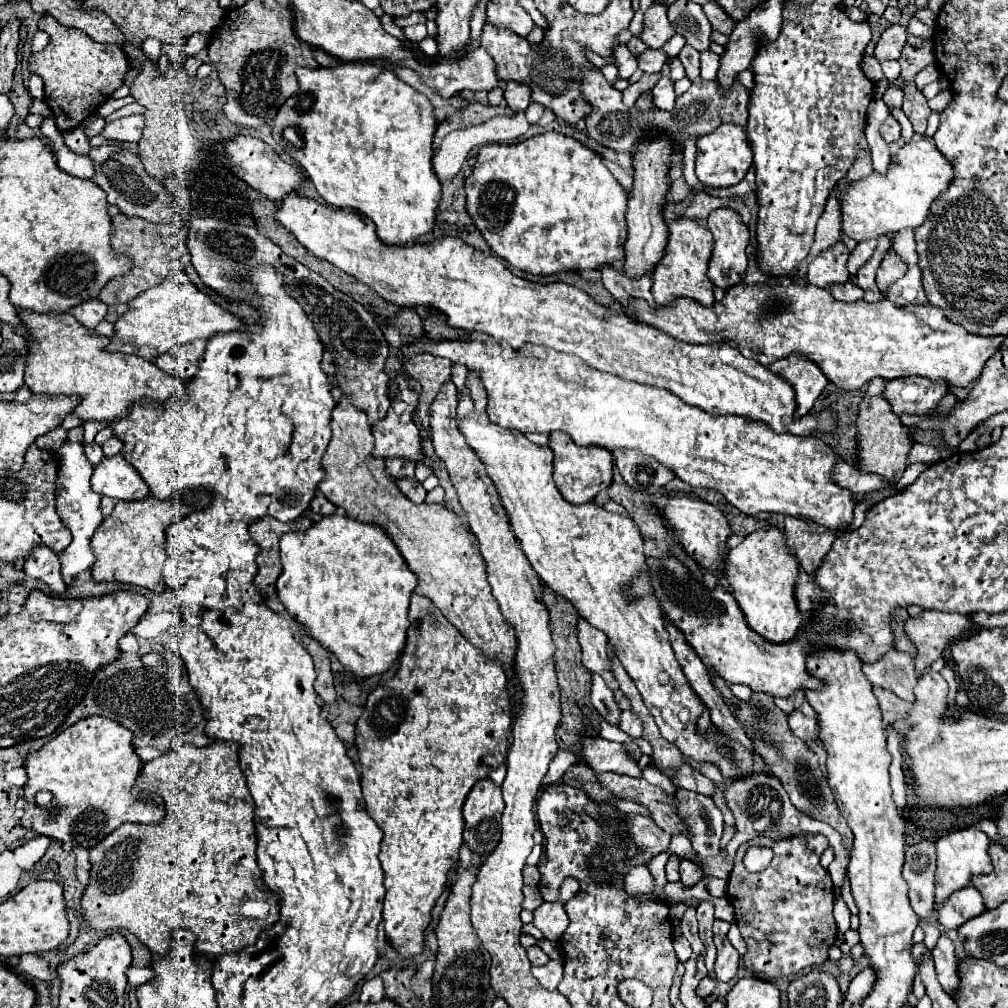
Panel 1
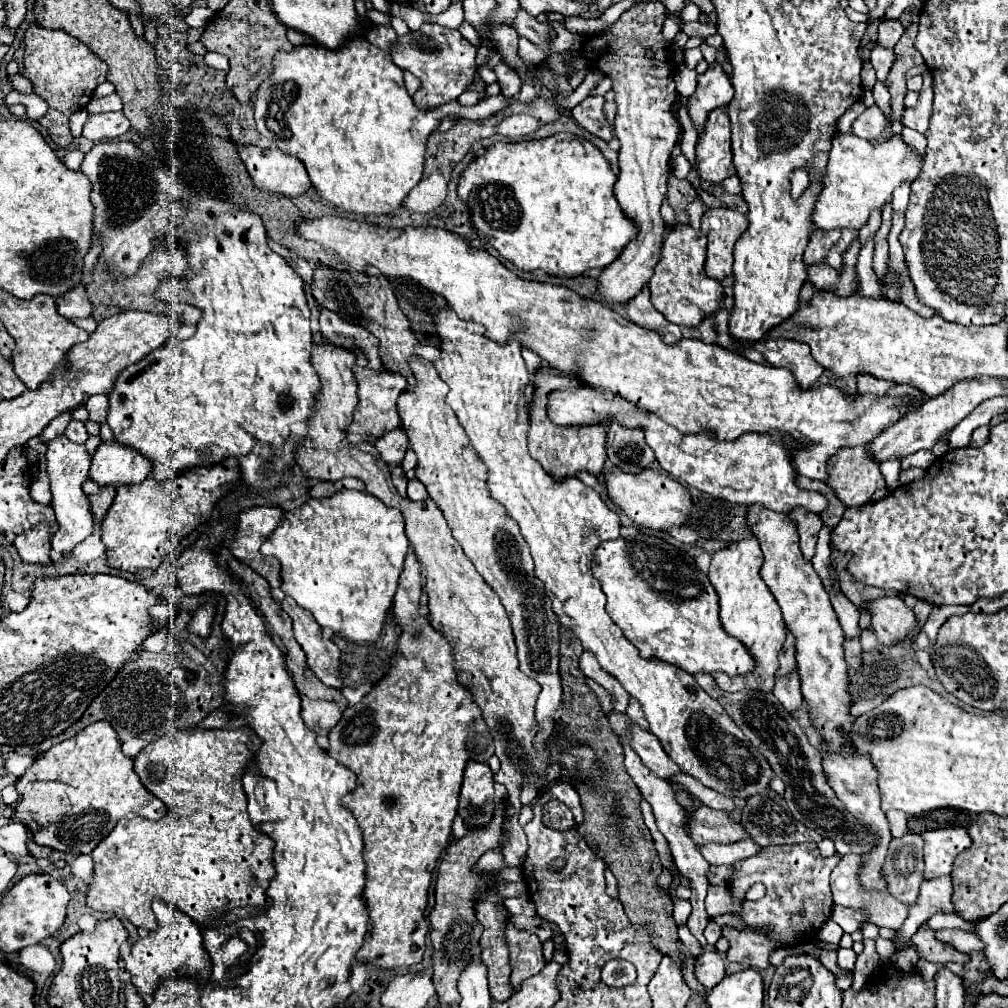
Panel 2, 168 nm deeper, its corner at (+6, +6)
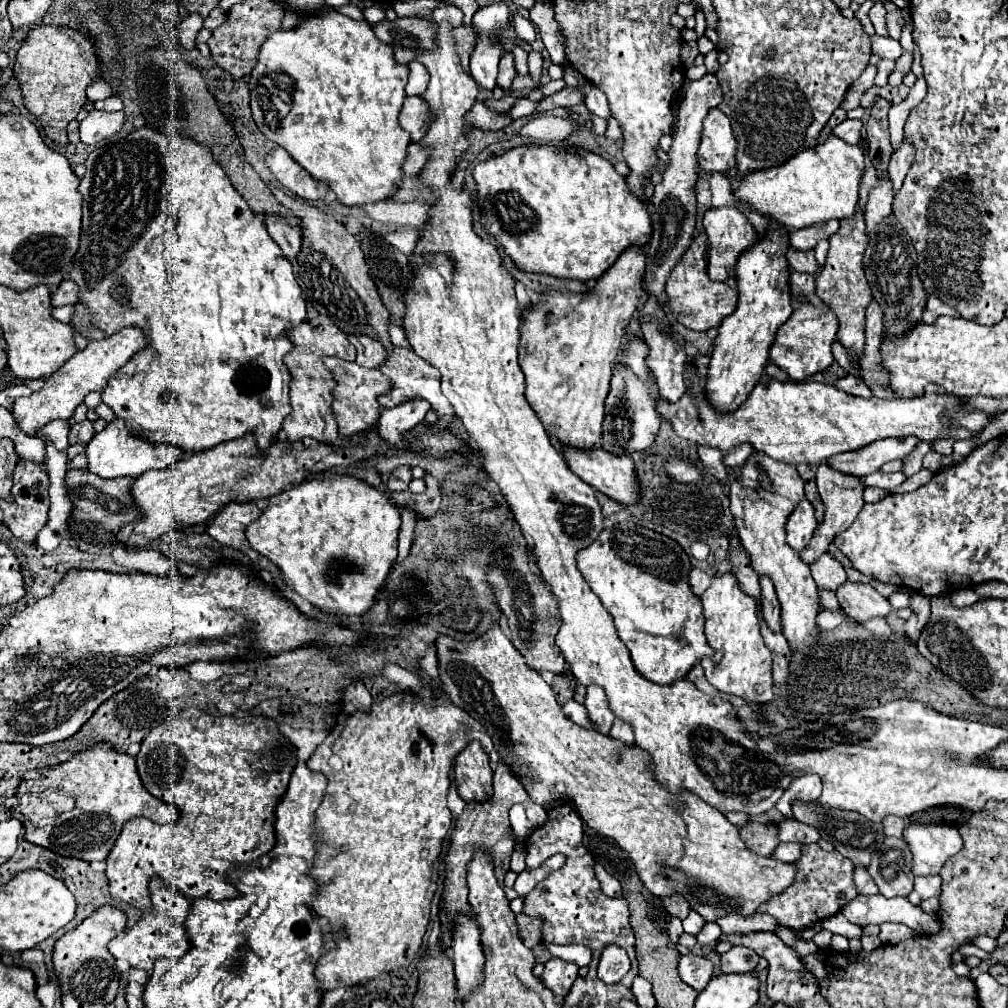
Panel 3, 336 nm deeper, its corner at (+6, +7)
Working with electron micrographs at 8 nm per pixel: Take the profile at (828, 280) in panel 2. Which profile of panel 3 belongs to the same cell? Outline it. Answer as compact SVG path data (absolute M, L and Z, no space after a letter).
M789 249L787 251L787 261L789 265L799 271L799 273L819 273L819 265L817 259L813 255L813 251L797 251L797 249Z

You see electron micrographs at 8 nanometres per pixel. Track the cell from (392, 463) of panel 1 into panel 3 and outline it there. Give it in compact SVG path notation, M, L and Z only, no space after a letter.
M413 399L409 403L401 403L393 409L383 409L381 419L377 423L379 437L389 443L393 449L407 447L407 435L417 427L429 411L429 403L425 399Z

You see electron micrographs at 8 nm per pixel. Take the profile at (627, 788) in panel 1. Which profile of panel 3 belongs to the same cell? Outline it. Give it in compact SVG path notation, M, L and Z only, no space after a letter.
M753 821L745 823L743 827L739 827L739 835L741 835L741 839L745 841L745 845L747 845L753 853L765 855L765 857L767 857L767 855L777 847L777 843L779 843L779 839L777 839L777 829L775 829L775 827L771 827L771 825L761 825L761 823L753 823Z

